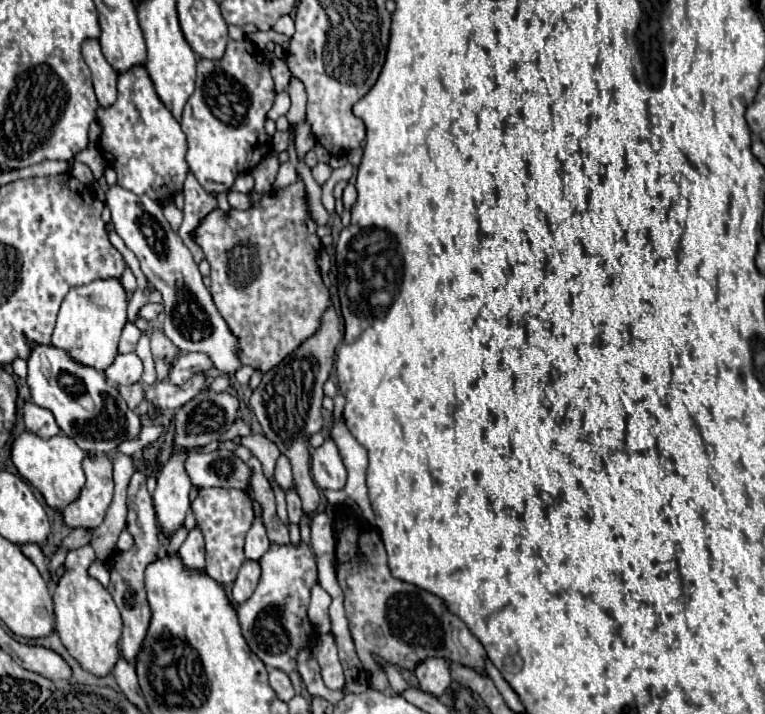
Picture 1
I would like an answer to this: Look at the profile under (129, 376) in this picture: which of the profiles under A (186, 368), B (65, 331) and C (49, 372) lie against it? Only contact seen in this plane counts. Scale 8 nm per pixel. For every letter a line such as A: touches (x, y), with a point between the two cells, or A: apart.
A: apart
B: touches (111, 363)
C: touches (108, 380)

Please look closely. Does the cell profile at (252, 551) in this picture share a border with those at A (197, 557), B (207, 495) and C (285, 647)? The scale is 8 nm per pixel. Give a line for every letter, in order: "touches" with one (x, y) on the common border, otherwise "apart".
A: apart
B: touches (248, 530)
C: touches (265, 553)

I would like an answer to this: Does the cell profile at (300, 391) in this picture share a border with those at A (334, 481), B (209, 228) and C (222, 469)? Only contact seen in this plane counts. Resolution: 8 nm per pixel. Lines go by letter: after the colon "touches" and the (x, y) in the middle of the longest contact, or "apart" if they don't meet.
A: touches (311, 473)
B: touches (302, 340)
C: apart

